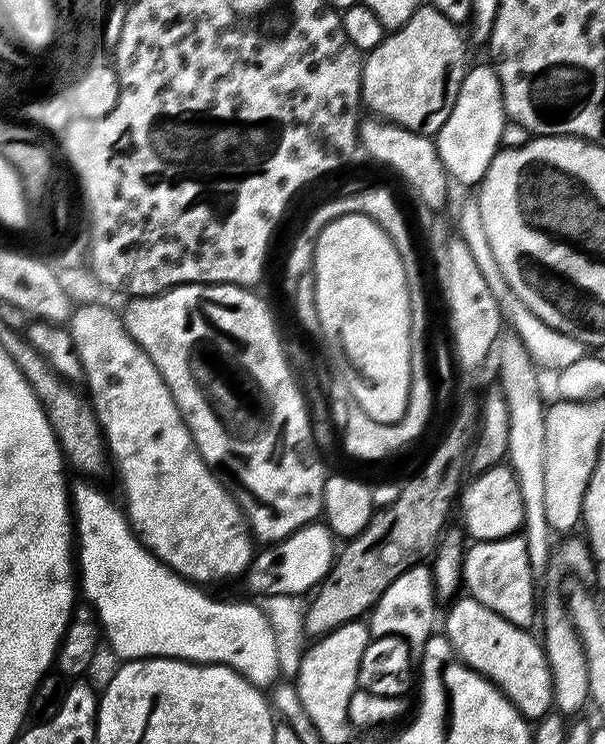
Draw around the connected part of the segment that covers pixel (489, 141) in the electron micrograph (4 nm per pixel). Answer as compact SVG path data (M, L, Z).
M473 63L462 78L458 98L450 110L450 118L441 126L434 137L436 152L444 164L444 170L453 181L460 184L479 185L484 179L490 162L502 147L504 136L504 99L498 82L498 74L491 63Z

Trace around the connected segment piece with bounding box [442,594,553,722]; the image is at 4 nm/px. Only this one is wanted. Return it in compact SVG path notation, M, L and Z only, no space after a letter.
M461 596L461 600L456 598L451 601L453 604L448 608L448 617L442 629L460 663L488 677L529 721L536 722L547 715L553 707L552 675L541 641L537 637L535 640L531 631L494 614L494 610L482 606L482 602L473 596Z

